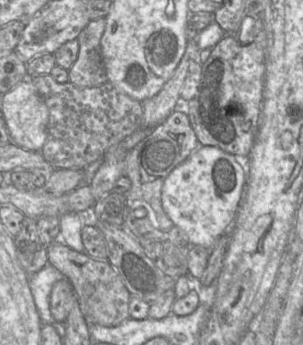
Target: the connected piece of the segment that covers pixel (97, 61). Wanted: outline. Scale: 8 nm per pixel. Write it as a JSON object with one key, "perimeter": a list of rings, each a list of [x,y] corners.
{"perimeter":[[[104,17],[91,20],[76,38],[79,44],[78,57],[68,70],[69,82],[75,86],[96,87],[108,81],[100,44],[105,26]]]}

